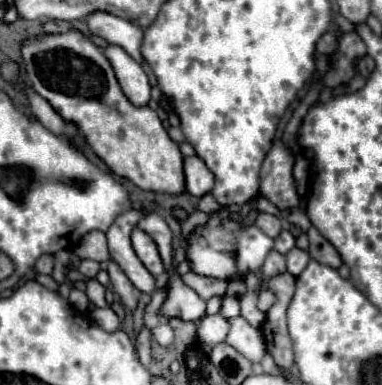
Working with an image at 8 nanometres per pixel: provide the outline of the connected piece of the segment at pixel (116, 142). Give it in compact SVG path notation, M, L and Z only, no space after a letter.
M79 31L59 33L59 35L39 35L33 41L27 41L21 49L25 61L25 75L31 87L43 95L53 109L65 119L79 127L79 137L89 145L109 167L121 177L127 177L137 187L157 193L185 193L183 191L183 155L179 145L167 135L157 113L151 107L135 107L123 95L113 67L107 57Z

